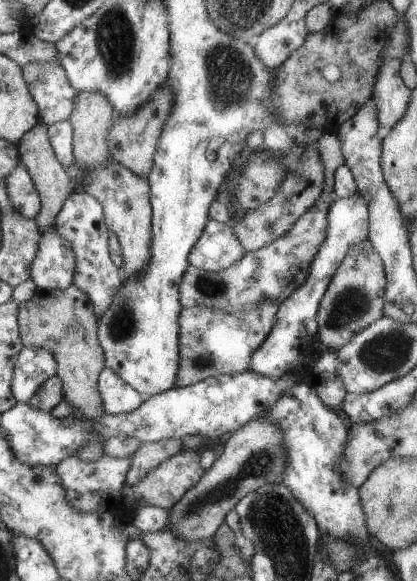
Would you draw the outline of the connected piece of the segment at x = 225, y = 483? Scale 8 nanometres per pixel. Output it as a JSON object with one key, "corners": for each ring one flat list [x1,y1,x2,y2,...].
{"corners":[[261,417,248,420,231,433,211,467,168,510,166,529,186,541,210,539,224,522,225,514,242,496,266,484,282,483,285,465,286,452,280,428]]}

